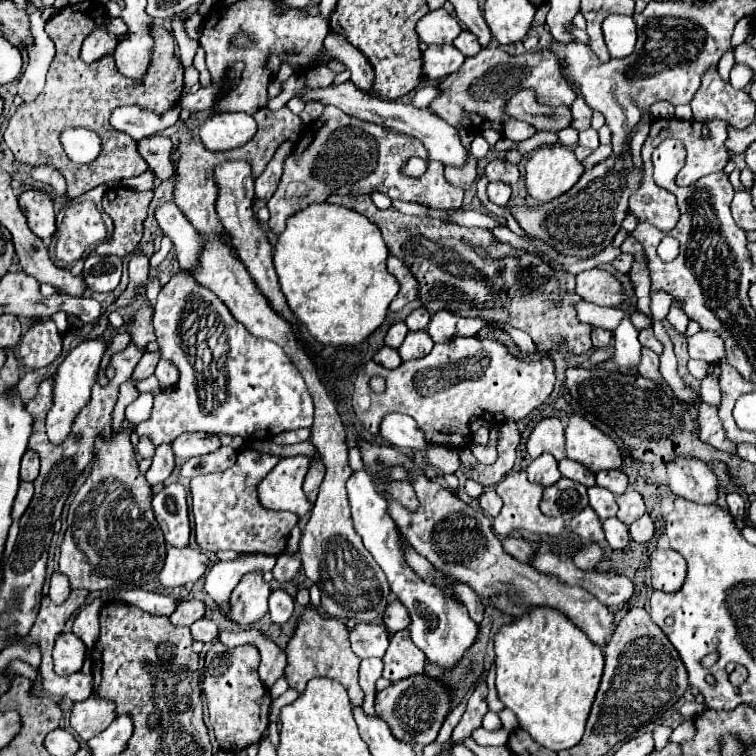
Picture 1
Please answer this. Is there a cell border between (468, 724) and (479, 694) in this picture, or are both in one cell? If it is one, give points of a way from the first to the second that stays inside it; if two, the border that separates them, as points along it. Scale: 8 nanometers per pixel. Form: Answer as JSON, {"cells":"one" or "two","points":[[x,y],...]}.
{"cells":"one","points":[[470,710]]}

